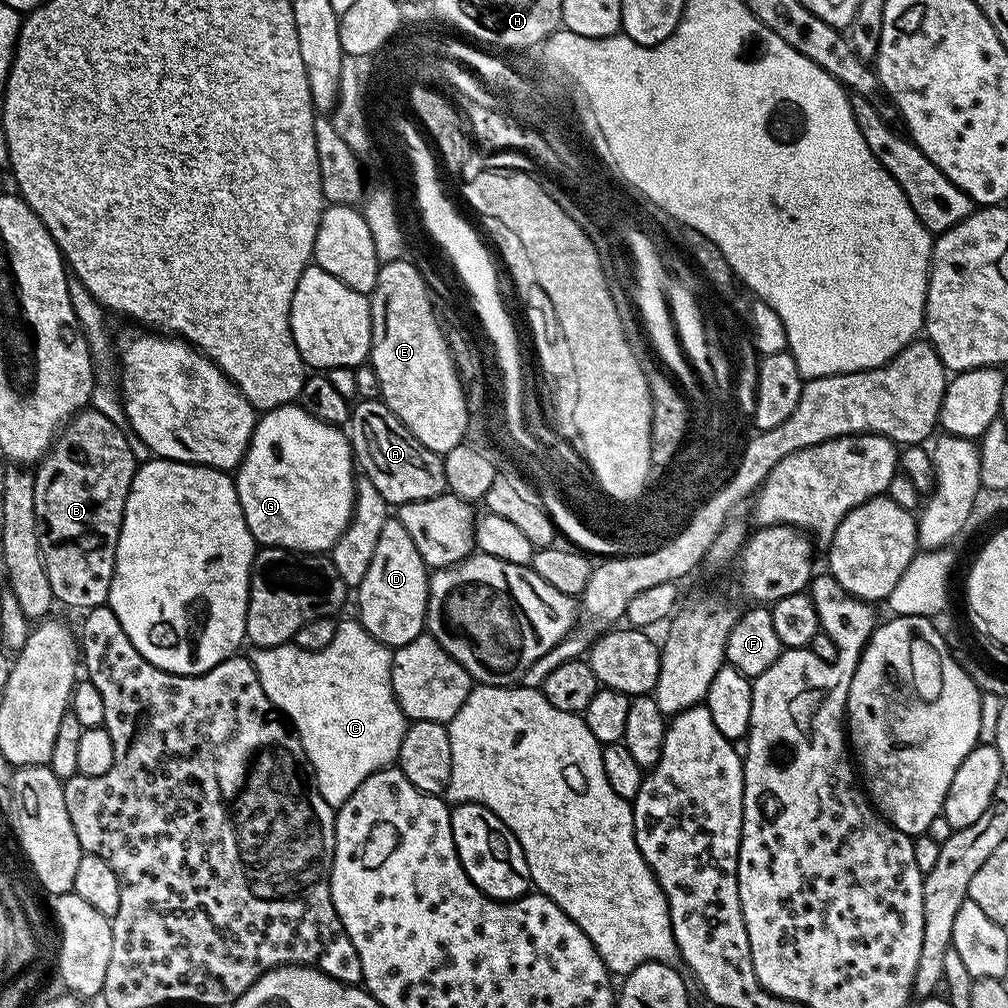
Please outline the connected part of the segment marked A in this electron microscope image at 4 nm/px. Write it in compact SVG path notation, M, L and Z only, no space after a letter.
M357 399L351 405L346 435L352 445L352 455L357 469L386 498L389 506L413 504L426 498L445 495L448 483L444 461L430 451L390 411L383 400Z

